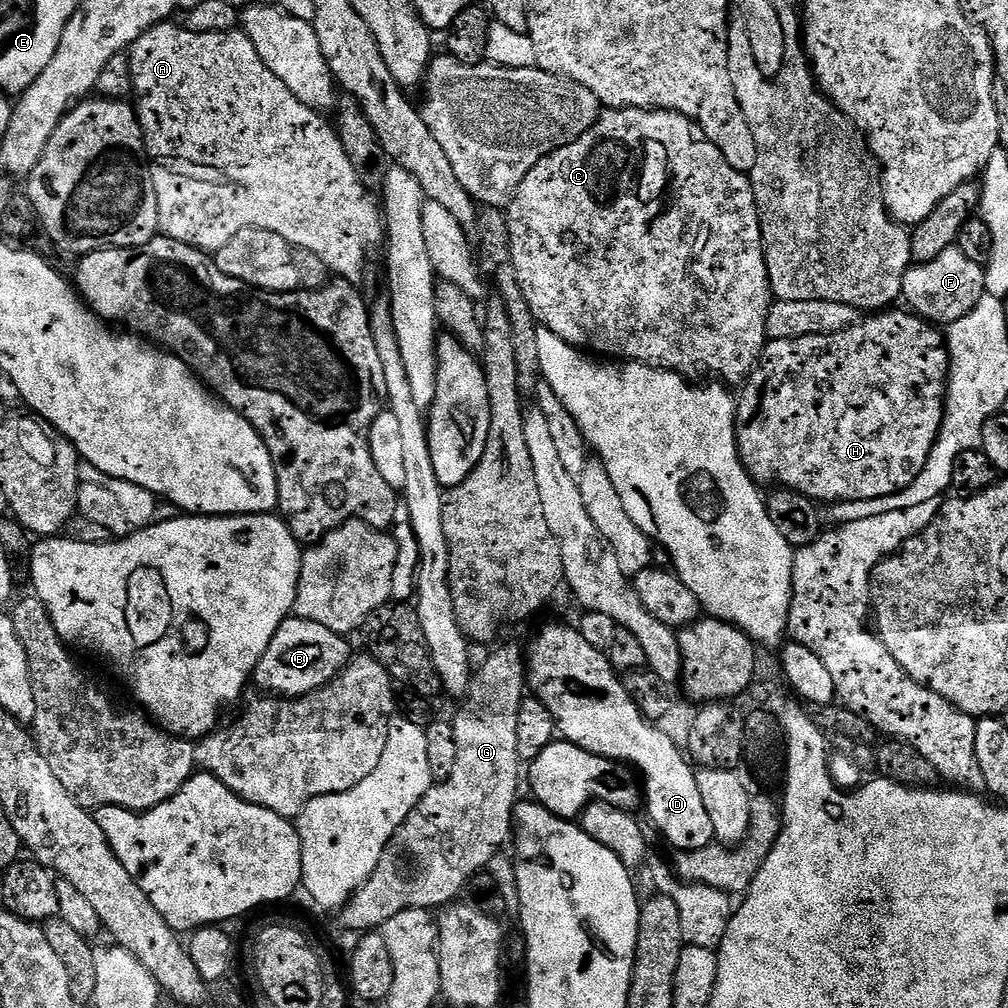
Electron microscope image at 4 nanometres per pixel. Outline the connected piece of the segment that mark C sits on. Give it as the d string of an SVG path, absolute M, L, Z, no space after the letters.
M646 108L601 111L594 126L590 126L590 130L582 134L582 138L542 158L542 162L538 162L538 166L534 166L530 174L522 178L522 186L518 186L515 198L508 203L506 215L511 252L510 269L516 275L516 284L532 311L531 319L537 325L558 334L558 338L562 338L567 344L604 358L619 358L624 362L663 368L666 372L676 372L692 382L703 381L700 380L703 376L712 376L708 378L719 378L724 382L740 382L760 361L764 345L769 341L766 318L773 306L774 297L766 270L760 215L754 202L752 182L745 173L734 170L734 166L726 162L722 150L718 150L718 146L710 142L710 138L706 138L702 126L698 126L681 112L658 112Z

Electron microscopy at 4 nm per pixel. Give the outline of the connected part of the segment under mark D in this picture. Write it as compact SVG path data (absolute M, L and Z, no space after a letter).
M548 624L548 625L546 625L545 628L542 629L541 632L537 634L536 641L534 641L532 644L532 649L530 649L530 650L527 649L527 652L526 652L526 680L527 680L527 683L530 685L531 691L534 693L534 695L536 695L537 698L539 698L539 700L546 706L546 710L550 710L550 714L552 715L552 717L554 718L554 722L556 723L557 733L559 733L559 735L561 737L563 737L563 739L568 740L571 744L578 745L579 748L581 748L582 750L586 750L587 752L593 752L594 754L598 754L599 756L605 756L606 758L610 758L611 760L615 760L625 766L631 766L633 769L635 769L635 771L637 773L639 773L639 775L642 777L642 796L643 796L643 799L646 801L646 808L647 808L647 804L648 804L648 816L650 819L652 819L653 826L656 827L657 830L660 831L661 834L664 835L665 838L668 839L669 842L673 844L673 846L674 846L673 849L687 850L689 852L693 852L694 850L698 850L699 848L705 848L705 846L707 844L713 843L714 826L710 822L710 814L706 814L706 806L702 802L702 793L700 791L698 791L698 782L696 781L696 772L694 771L693 765L691 763L689 763L689 761L686 759L685 753L682 751L681 745L679 743L678 743L678 745L676 745L675 742L672 741L671 738L668 737L667 734L664 733L662 729L660 729L663 727L653 726L650 723L650 721L647 718L645 718L642 715L642 713L640 713L640 711L638 710L638 706L630 698L630 694L624 688L624 680L621 679L621 677L618 675L616 669L612 667L612 663L610 663L610 661L608 660L607 655L605 655L605 653L603 653L603 652L599 652L598 650L594 650L594 646L590 646L590 642L586 642L586 638L582 638L582 634L580 633L579 630L577 630L575 627L567 628L567 626L564 624Z

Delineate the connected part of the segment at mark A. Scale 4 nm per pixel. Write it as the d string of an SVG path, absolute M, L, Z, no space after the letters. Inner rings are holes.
M165 22L149 28L142 33L130 49L132 57L132 90L134 107L140 124L144 128L144 147L148 150L150 171L154 182L154 194L158 198L158 218L160 232L174 238L178 242L186 242L190 246L200 248L204 252L214 254L238 230L261 228L278 234L292 245L293 249L310 250L310 254L318 254L322 262L326 262L329 273L353 282L359 281L364 267L368 264L368 251L375 244L383 245L386 240L382 204L358 178L354 166L350 166L350 158L346 158L346 150L342 150L342 142L336 137L336 129L328 124L321 113L307 108L296 95L282 82L282 78L274 78L270 70L258 58L258 50L254 50L254 42L242 30L230 32L211 32L210 34L194 34L187 32L179 23Z

